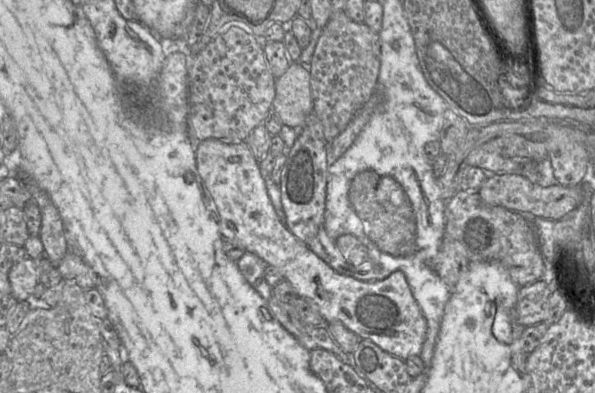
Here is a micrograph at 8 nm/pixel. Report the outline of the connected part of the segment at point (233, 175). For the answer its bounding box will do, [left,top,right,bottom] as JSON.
[196,139,428,361]

